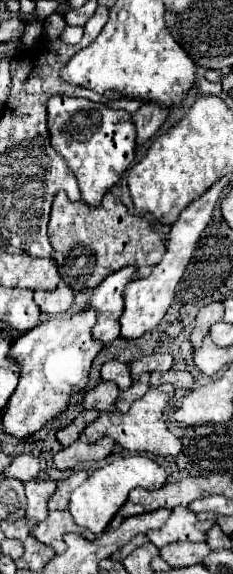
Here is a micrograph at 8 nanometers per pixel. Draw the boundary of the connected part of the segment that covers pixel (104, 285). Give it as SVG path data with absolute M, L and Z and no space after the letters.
M125 266L113 272L101 282L89 298L89 308L97 312L97 324L93 326L93 338L103 346L109 346L119 336L119 316L123 312L123 288L135 274L133 266Z

